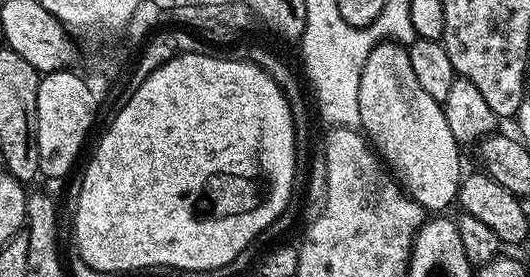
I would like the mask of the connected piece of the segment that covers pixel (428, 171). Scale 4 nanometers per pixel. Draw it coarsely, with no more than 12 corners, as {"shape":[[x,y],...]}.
{"shape":[[400,43],[374,46],[360,128],[414,202],[457,203],[460,151]]}

